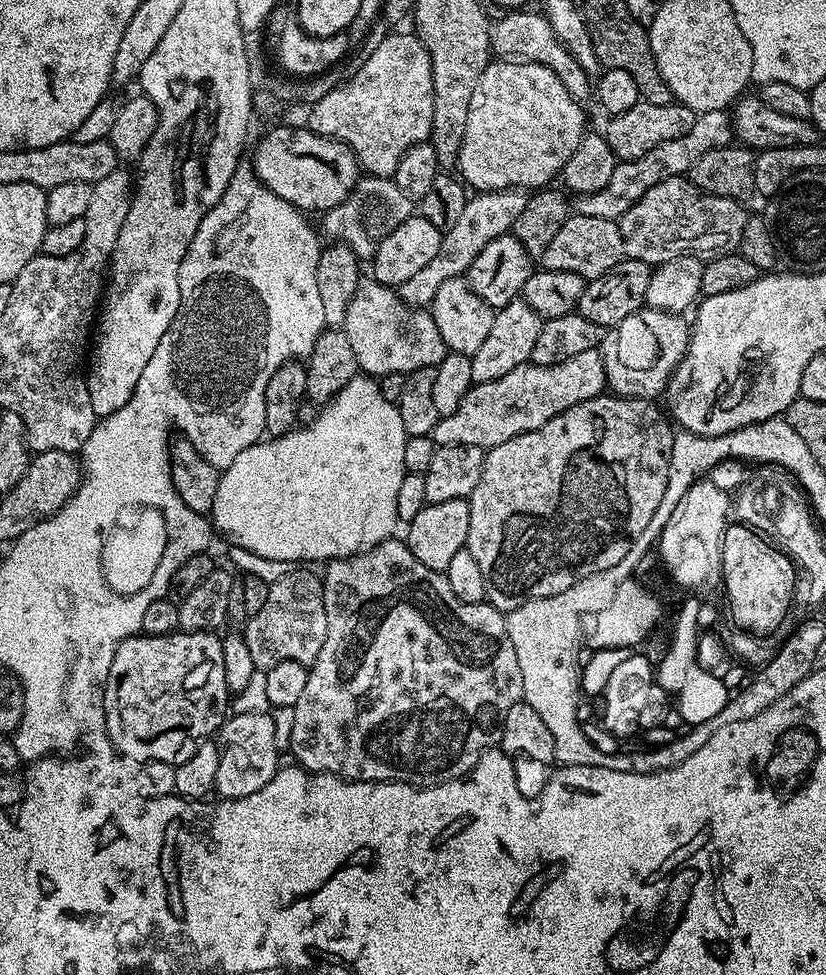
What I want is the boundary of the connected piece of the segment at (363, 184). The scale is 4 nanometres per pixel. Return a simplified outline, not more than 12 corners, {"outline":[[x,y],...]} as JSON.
{"outline":[[368,174],[323,213],[333,241],[371,261],[413,215],[395,179]]}

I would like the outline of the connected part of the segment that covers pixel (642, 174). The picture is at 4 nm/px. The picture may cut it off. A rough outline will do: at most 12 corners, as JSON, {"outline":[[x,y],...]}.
{"outline":[[710,110],[694,126],[621,160],[602,190],[573,195],[586,218],[620,217],[658,182],[684,176],[733,143],[732,117]]}

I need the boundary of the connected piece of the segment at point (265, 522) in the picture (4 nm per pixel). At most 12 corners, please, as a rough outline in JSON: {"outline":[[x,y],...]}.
{"outline":[[358,374],[242,450],[210,513],[292,564],[391,540],[408,437]]}

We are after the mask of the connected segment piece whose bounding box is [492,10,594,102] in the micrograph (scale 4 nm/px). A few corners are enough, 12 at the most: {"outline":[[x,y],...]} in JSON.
{"outline":[[508,10],[492,24],[497,57],[544,64],[581,102],[589,69],[543,11]]}

